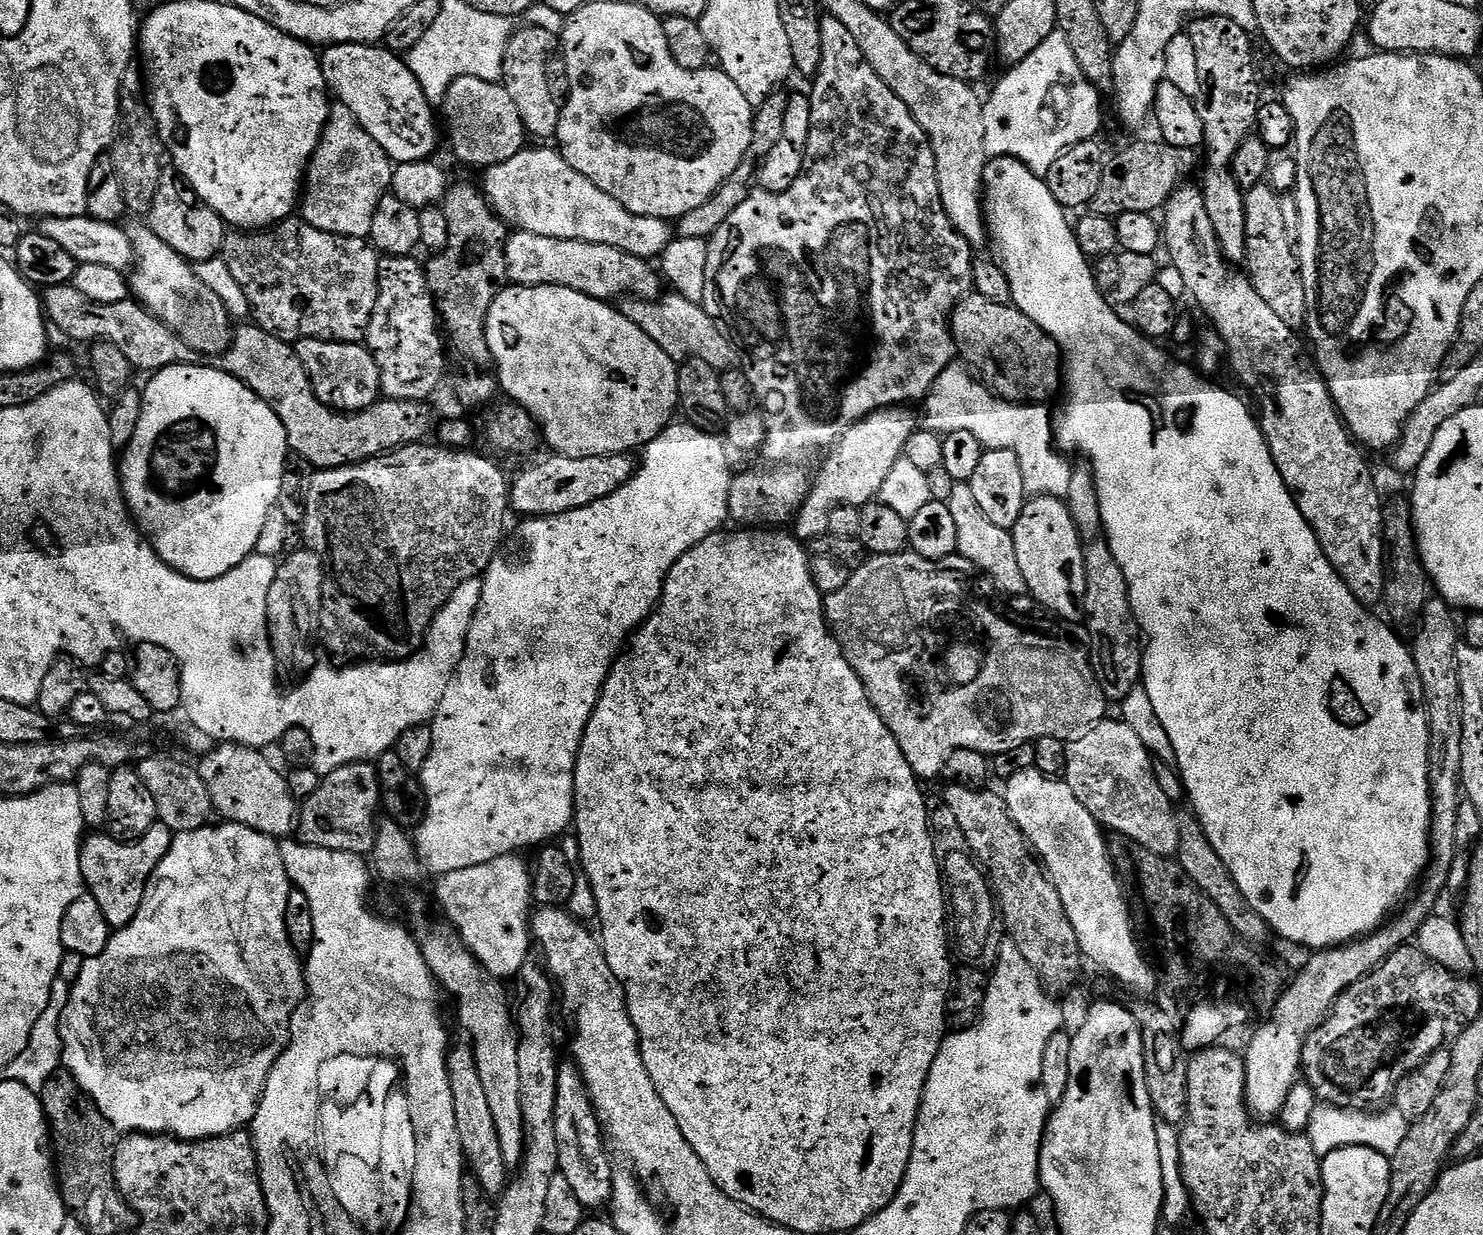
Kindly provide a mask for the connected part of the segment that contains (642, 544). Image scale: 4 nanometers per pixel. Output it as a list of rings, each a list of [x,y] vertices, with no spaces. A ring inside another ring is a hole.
[[[673,422],[662,434],[658,434],[658,438],[654,438],[647,444],[642,455],[639,457],[636,473],[624,486],[614,490],[614,494],[598,502],[590,502],[590,506],[570,510],[566,514],[525,519],[521,523],[524,525],[520,528],[520,540],[524,543],[524,557],[512,561],[507,560],[504,554],[497,554],[484,571],[482,598],[468,631],[464,657],[456,667],[455,674],[450,678],[446,686],[446,694],[442,694],[442,702],[436,707],[436,715],[430,721],[433,748],[426,758],[424,768],[418,773],[422,794],[426,798],[426,810],[420,827],[415,829],[414,843],[427,871],[429,868],[430,871],[436,872],[435,874],[453,872],[462,870],[466,866],[478,866],[490,858],[519,853],[524,850],[520,848],[528,848],[531,844],[544,846],[555,841],[567,829],[564,828],[567,824],[569,827],[573,823],[576,806],[574,798],[576,755],[586,726],[590,722],[590,714],[594,714],[594,706],[598,702],[600,691],[604,689],[610,670],[624,651],[629,636],[651,616],[656,605],[659,604],[664,583],[674,562],[678,562],[682,554],[698,546],[698,542],[710,538],[710,534],[721,531],[729,523],[728,499],[734,472],[733,469],[728,469],[730,452],[721,437],[719,440],[716,434],[698,428],[694,424]]]

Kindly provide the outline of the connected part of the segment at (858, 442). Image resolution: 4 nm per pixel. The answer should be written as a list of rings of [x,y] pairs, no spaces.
[[[904,406],[880,408],[862,418],[854,426],[850,426],[840,439],[827,449],[824,465],[820,473],[815,473],[810,484],[808,497],[804,505],[794,517],[794,535],[797,540],[807,542],[820,540],[828,536],[830,526],[830,510],[834,504],[849,504],[855,508],[875,501],[882,490],[882,482],[886,482],[886,474],[904,455],[904,447],[910,434],[917,431],[918,420],[908,413]]]

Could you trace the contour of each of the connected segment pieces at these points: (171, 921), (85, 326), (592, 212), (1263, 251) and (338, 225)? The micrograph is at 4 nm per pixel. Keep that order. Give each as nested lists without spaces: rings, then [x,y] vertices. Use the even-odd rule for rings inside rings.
[[[227,822],[219,824],[217,828],[205,826],[193,832],[175,833],[166,858],[162,858],[162,862],[158,862],[154,874],[148,879],[146,894],[142,898],[142,906],[138,910],[138,914],[127,926],[113,931],[112,937],[108,940],[106,950],[102,950],[102,954],[87,957],[81,963],[84,965],[81,966],[80,973],[77,974],[76,980],[74,979],[74,983],[71,985],[69,1000],[66,1002],[64,1012],[60,1018],[63,1052],[62,1064],[67,1072],[76,1079],[80,1089],[96,1103],[98,1110],[102,1110],[104,1117],[116,1127],[117,1133],[150,1132],[153,1134],[174,1136],[177,1140],[209,1140],[211,1136],[225,1136],[227,1132],[235,1132],[243,1129],[245,1126],[251,1125],[254,1114],[256,1113],[256,1105],[260,1102],[260,1095],[264,1092],[270,1070],[274,1066],[274,1062],[284,1053],[284,1049],[288,1046],[288,1031],[292,1025],[294,1010],[304,1001],[306,995],[302,960],[301,957],[300,960],[296,957],[299,955],[297,949],[292,947],[292,940],[288,937],[288,927],[286,926],[286,902],[288,901],[289,894],[292,893],[294,885],[288,879],[286,866],[282,866],[282,858],[280,857],[279,851],[275,847],[272,847],[266,849],[264,852],[264,844],[266,844],[266,838],[258,830],[247,828],[241,824],[229,824]]]
[[[59,284],[43,289],[42,307],[53,329],[56,327],[58,331],[65,332],[72,340],[110,342],[122,350],[133,369],[140,371],[141,368],[147,374],[155,374],[172,364],[197,363],[198,353],[171,326],[159,320],[135,299],[129,298],[117,304],[92,302],[73,284]]]
[[[525,147],[524,151],[514,154],[514,158],[487,169],[483,176],[482,191],[488,197],[489,204],[505,224],[522,232],[542,234],[559,240],[585,240],[602,246],[614,246],[646,261],[660,257],[668,243],[674,239],[674,228],[669,221],[639,216],[626,210],[622,202],[610,198],[610,194],[598,190],[590,178],[578,174],[578,170],[574,170],[574,166],[570,166],[570,162],[566,162],[555,147]]]
[[[1261,182],[1244,193],[1246,208],[1246,254],[1244,264],[1248,281],[1286,326],[1300,330],[1305,327],[1306,286],[1302,286],[1300,258],[1294,240],[1288,237],[1281,197],[1267,183]]]
[[[336,102],[329,107],[328,124],[320,136],[314,154],[308,162],[306,179],[302,184],[302,199],[298,204],[299,215],[310,226],[335,236],[353,236],[359,240],[370,237],[370,226],[374,222],[374,210],[378,210],[378,202],[389,195],[393,187],[392,174],[394,165],[389,160],[386,150],[362,130],[358,118],[350,114],[345,104]]]

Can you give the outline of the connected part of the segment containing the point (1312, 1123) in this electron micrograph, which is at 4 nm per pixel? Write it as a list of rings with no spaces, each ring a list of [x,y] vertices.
[[[1320,1102],[1309,1118],[1306,1135],[1314,1150],[1322,1158],[1346,1146],[1366,1146],[1391,1158],[1398,1150],[1398,1146],[1406,1142],[1409,1127],[1410,1121],[1402,1118],[1402,1113],[1394,1106],[1385,1107],[1379,1112],[1355,1112],[1349,1108],[1339,1108],[1333,1104]]]

